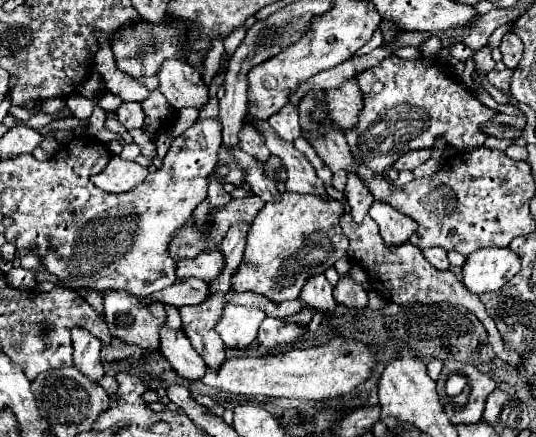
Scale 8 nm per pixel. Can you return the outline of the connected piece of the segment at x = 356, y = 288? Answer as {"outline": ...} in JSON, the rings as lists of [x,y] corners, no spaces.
{"outline":[[[349,277],[339,279],[337,287],[333,289],[333,295],[339,305],[345,305],[349,309],[365,309],[369,301],[367,291],[359,283],[353,283]]]}

